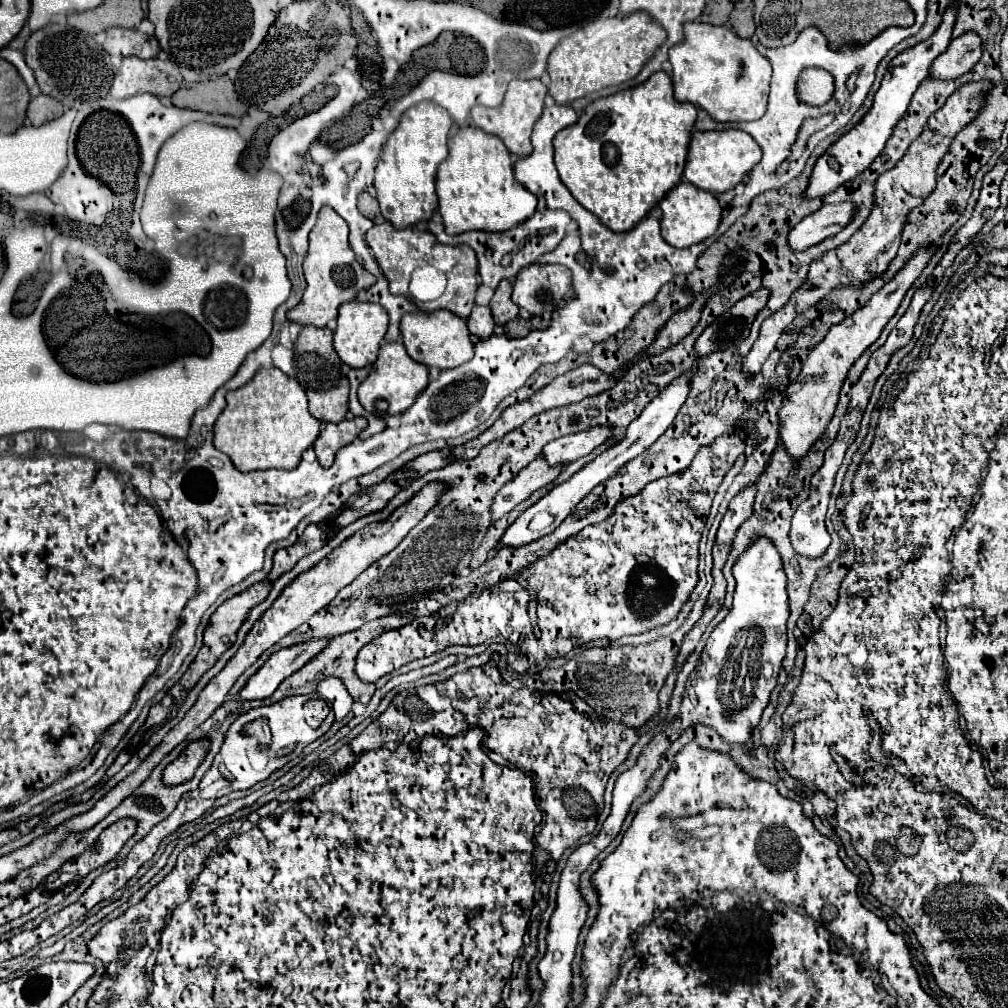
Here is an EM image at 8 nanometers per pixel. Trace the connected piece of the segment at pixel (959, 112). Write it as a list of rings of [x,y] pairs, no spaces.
[[[974,81],[974,83],[966,83],[956,93],[952,93],[948,97],[948,101],[944,103],[944,107],[938,109],[928,119],[924,131],[920,133],[918,139],[912,141],[912,145],[908,147],[906,155],[898,161],[898,165],[878,177],[876,189],[874,189],[874,205],[872,205],[872,211],[870,211],[870,217],[866,219],[866,223],[850,237],[850,241],[842,243],[838,249],[830,249],[830,253],[824,253],[820,259],[812,261],[806,283],[802,283],[802,287],[798,287],[792,293],[790,301],[782,309],[778,309],[778,313],[772,313],[762,323],[760,337],[744,359],[744,371],[752,373],[752,375],[758,373],[762,363],[770,355],[770,351],[776,347],[782,331],[794,321],[796,313],[802,313],[804,309],[808,309],[810,305],[820,301],[824,295],[828,295],[828,291],[832,287],[848,285],[848,283],[860,285],[864,281],[870,281],[870,279],[882,275],[888,269],[888,263],[892,261],[892,257],[898,251],[900,231],[902,231],[908,211],[912,207],[920,205],[922,199],[934,189],[934,177],[936,177],[938,163],[942,161],[944,153],[948,151],[948,145],[954,139],[954,135],[962,127],[966,127],[976,117],[976,113],[982,109],[982,97],[988,87],[990,87],[988,81]]]

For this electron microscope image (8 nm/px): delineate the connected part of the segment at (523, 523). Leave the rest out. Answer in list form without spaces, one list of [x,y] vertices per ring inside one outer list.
[[[682,375],[680,379],[672,381],[654,401],[650,401],[650,405],[646,405],[646,409],[640,413],[638,419],[634,419],[628,427],[626,427],[626,435],[614,443],[612,447],[608,447],[606,451],[602,451],[594,461],[590,461],[588,465],[584,465],[578,473],[574,473],[568,481],[556,485],[552,491],[548,491],[538,503],[534,503],[532,507],[528,507],[502,535],[500,539],[500,547],[522,547],[526,543],[532,543],[548,533],[552,533],[568,515],[570,511],[602,481],[610,479],[612,475],[616,475],[628,461],[632,461],[634,457],[638,457],[640,453],[644,453],[674,421],[678,409],[682,407],[682,403],[686,401],[688,395],[688,375]]]

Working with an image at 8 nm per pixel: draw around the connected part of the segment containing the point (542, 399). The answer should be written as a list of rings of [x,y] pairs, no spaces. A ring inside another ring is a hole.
[[[582,365],[582,367],[578,367],[578,369],[568,371],[568,373],[562,375],[562,377],[556,377],[556,379],[554,379],[552,383],[548,383],[544,389],[536,391],[530,399],[506,407],[504,413],[498,417],[498,421],[496,421],[490,429],[486,429],[486,433],[482,433],[482,437],[502,437],[504,433],[516,429],[518,425],[526,423],[530,417],[534,417],[534,415],[538,415],[538,413],[542,413],[542,411],[546,411],[546,409],[554,409],[554,407],[560,407],[560,405],[568,405],[568,403],[582,401],[584,397],[596,395],[596,393],[608,389],[608,387],[612,387],[612,385],[614,385],[614,379],[610,379],[604,371],[600,371],[600,369],[594,367],[594,365]]]

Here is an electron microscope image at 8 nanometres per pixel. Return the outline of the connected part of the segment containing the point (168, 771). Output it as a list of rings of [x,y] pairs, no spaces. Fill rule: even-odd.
[[[192,741],[180,755],[178,759],[174,759],[166,769],[164,769],[164,777],[162,777],[162,783],[164,785],[180,785],[180,783],[186,783],[194,777],[194,771],[196,767],[204,761],[206,757],[206,751],[208,751],[208,743],[206,741]]]

